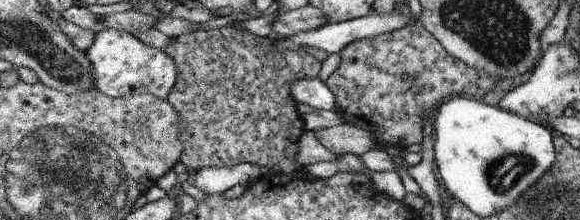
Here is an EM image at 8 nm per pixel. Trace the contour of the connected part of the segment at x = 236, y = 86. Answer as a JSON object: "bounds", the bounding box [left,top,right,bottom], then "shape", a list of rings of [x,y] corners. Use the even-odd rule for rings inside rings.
{"bounds":[162,26,321,174],"shape":[[[224,26],[178,35],[173,44],[162,49],[175,64],[175,83],[165,100],[178,114],[177,129],[182,143],[179,161],[184,164],[188,172],[197,171],[202,167],[231,167],[240,163],[265,167],[269,172],[272,170],[271,167],[276,167],[282,174],[299,172],[293,155],[300,133],[304,131],[303,120],[294,109],[294,102],[287,92],[288,85],[296,79],[318,76],[321,64],[302,47],[285,51],[275,49],[275,39],[280,38],[282,36],[274,31],[270,31],[262,38],[246,30]],[[204,64],[210,66],[212,70],[212,74],[210,76],[206,74],[206,78],[204,78]]]}

